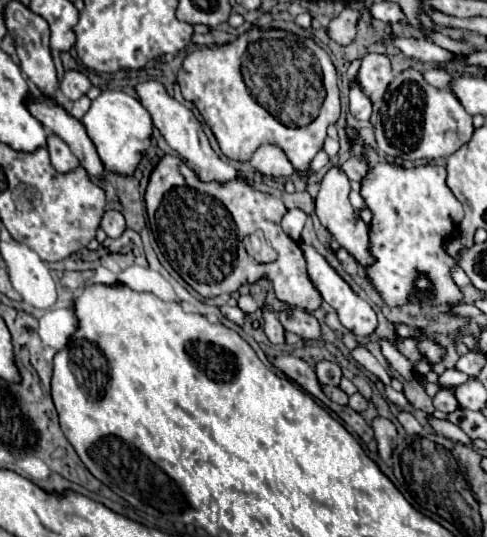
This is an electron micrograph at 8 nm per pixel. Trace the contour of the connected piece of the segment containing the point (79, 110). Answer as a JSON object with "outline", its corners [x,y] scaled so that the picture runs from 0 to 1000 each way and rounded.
{"outline":[[[170,179],[170,182],[162,182],[162,186],[150,190],[150,201],[146,201],[146,214],[158,222],[166,222],[179,205],[183,205],[187,197],[187,186],[181,179]]]}

